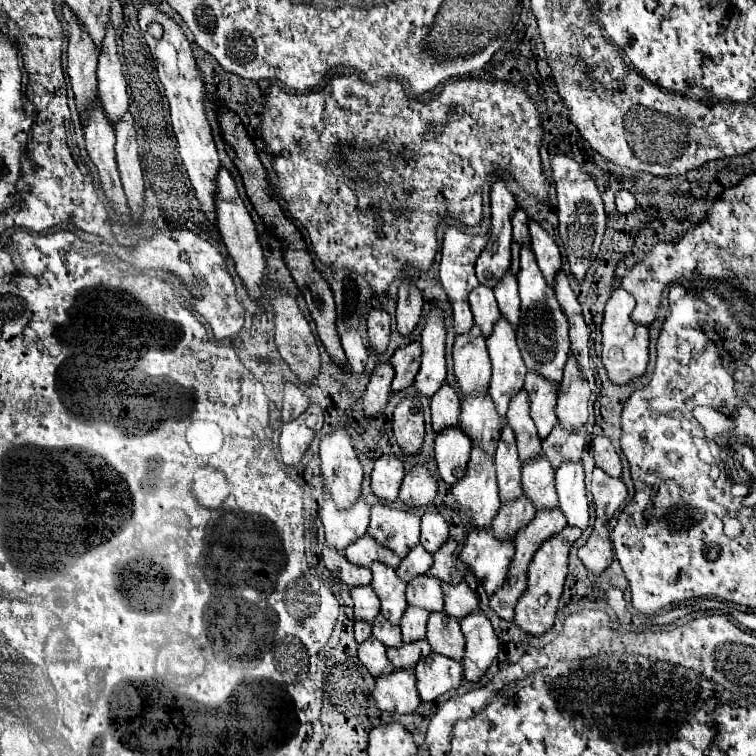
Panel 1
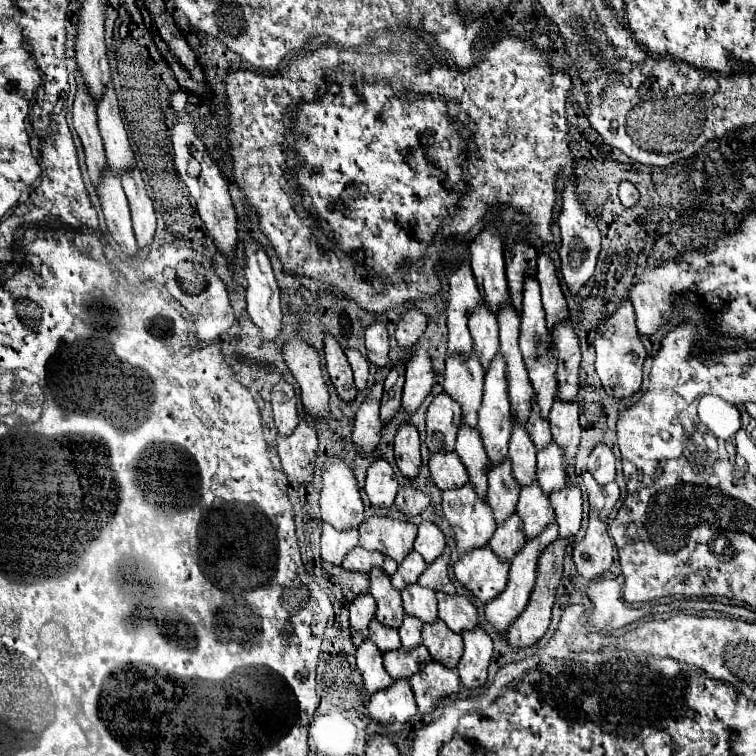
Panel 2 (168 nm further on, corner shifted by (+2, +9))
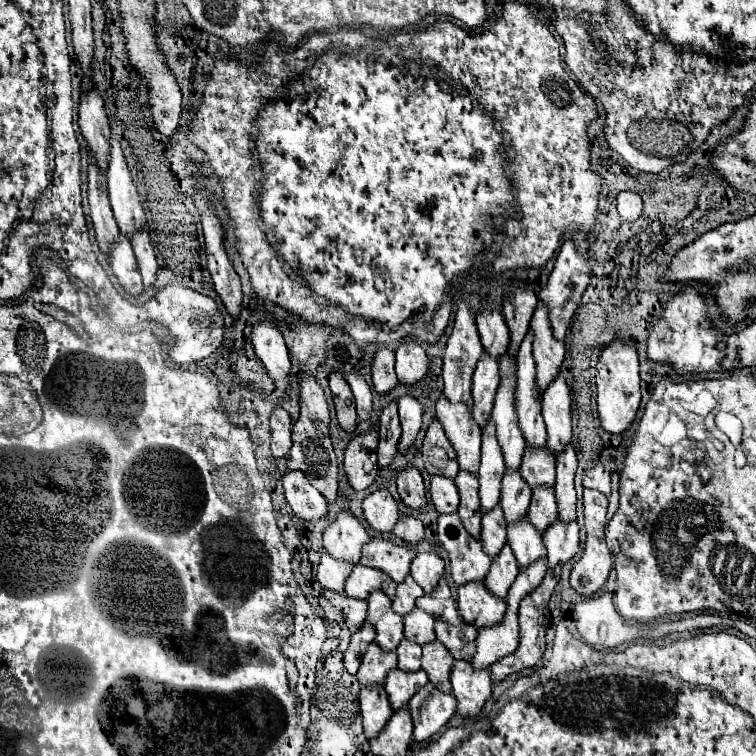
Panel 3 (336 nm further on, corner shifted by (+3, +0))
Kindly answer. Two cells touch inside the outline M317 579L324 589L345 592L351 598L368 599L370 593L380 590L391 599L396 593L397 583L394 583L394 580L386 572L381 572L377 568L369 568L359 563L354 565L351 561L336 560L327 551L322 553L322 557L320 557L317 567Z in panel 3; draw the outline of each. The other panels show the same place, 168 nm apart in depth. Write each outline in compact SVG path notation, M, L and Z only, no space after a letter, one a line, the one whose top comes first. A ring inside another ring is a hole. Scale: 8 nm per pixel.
M329 552L322 553L317 567L317 579L324 589L344 592L349 574L354 564L351 561L336 560Z
M356 563L346 580L344 592L351 598L368 599L370 593L380 590L391 599L395 596L396 585L386 572Z

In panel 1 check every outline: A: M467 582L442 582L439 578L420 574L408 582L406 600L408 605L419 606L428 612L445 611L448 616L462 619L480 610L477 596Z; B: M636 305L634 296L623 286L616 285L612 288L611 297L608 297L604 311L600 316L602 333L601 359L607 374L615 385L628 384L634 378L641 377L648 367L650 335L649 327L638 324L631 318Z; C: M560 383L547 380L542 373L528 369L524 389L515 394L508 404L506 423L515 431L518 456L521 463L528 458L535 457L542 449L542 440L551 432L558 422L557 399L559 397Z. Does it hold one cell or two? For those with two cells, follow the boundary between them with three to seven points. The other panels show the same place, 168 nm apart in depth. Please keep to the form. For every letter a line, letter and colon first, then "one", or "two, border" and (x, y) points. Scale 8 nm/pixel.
A: two, border (442, 582), (441, 591), (444, 610)
B: one
C: two, border (524, 388), (529, 401), (529, 415), (541, 440)

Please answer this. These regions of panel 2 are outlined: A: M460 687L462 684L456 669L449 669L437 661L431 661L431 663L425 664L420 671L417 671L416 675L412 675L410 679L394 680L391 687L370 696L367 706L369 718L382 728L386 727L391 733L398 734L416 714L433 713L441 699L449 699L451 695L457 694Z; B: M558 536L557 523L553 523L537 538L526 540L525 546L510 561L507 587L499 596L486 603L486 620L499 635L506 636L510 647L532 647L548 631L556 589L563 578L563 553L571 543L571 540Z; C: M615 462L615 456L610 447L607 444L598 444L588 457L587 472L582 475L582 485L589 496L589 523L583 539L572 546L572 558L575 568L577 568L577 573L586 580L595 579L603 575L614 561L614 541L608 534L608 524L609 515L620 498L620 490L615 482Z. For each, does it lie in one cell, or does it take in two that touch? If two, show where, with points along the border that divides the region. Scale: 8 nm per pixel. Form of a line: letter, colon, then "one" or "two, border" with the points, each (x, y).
A: two, border (408, 680), (414, 697), (418, 713)
B: two, border (558, 538), (553, 540), (538, 556), (534, 586), (526, 605), (508, 627), (506, 635)
C: two, border (587, 472), (601, 484), (614, 480)

